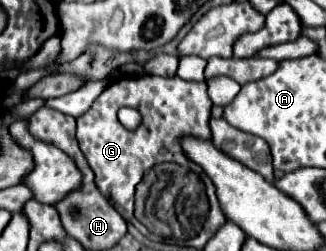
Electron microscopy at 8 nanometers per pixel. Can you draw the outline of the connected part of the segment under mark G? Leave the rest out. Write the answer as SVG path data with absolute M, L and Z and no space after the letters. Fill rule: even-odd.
M119 76L105 86L101 96L91 104L91 108L77 118L77 140L83 154L89 160L89 166L95 172L95 182L103 195L111 200L111 204L127 221L141 233L146 228L134 217L135 187L143 174L151 168L151 156L155 156L155 164L159 162L175 162L191 168L193 172L203 172L195 162L191 162L181 142L187 136L195 136L201 140L211 140L209 120L211 120L213 102L207 94L207 82L185 82L177 76ZM121 106L131 106L141 114L141 126L133 132L125 130L117 122L117 110Z

